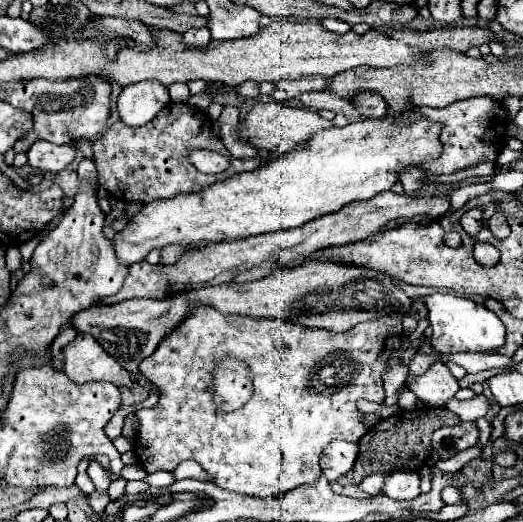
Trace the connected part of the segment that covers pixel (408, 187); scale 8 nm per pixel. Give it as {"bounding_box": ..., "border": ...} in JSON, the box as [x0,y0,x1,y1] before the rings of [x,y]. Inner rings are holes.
{"bounding_box":[399,166,425,196],"border":[[[409,166],[409,168],[401,170],[399,176],[401,176],[399,182],[403,184],[403,188],[405,188],[405,192],[407,192],[409,196],[417,194],[417,192],[421,190],[421,186],[425,186],[425,182],[421,180],[421,178],[423,178],[423,172],[421,172],[417,166],[413,166],[413,168]]]}

